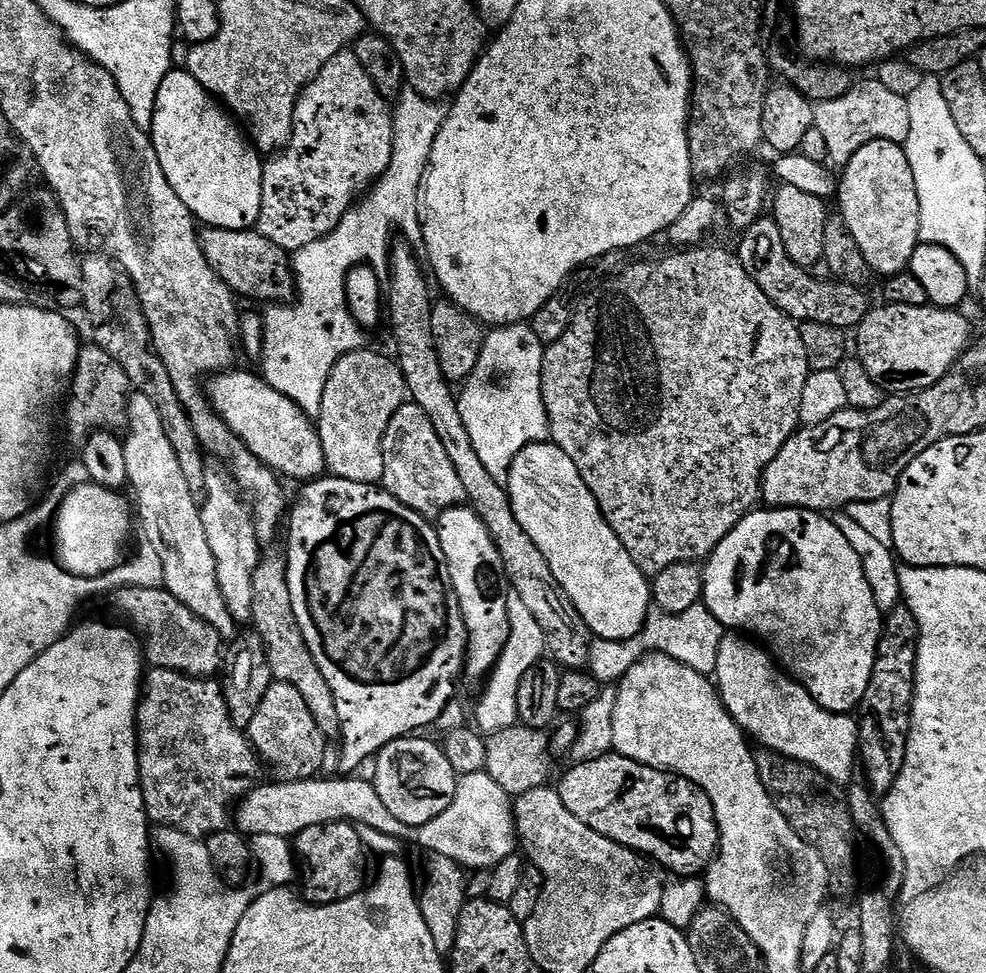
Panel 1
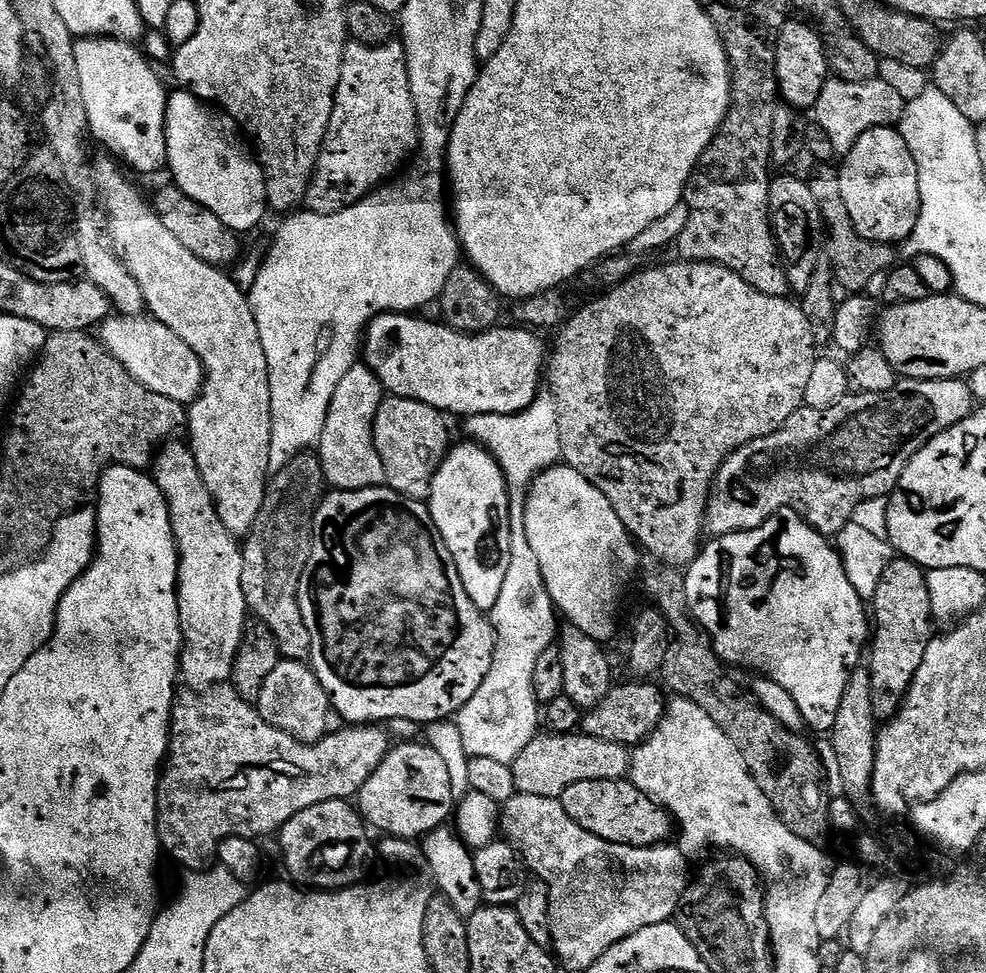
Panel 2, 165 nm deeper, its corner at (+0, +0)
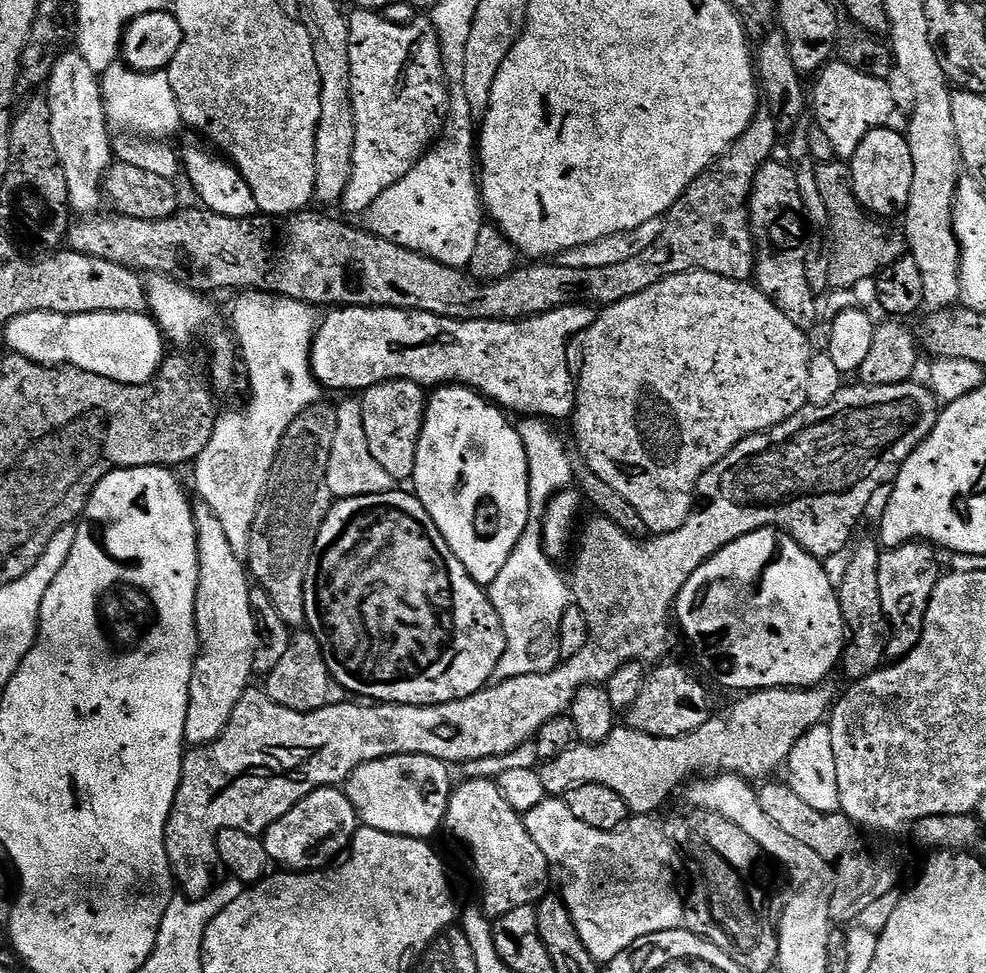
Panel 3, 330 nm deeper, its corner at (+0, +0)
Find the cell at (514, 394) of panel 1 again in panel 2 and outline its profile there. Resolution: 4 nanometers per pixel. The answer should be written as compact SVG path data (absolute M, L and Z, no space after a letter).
M541 394L525 412L513 416L486 414L485 416L469 416L463 421L468 431L467 439L487 448L489 454L500 464L508 483L510 498L510 566L506 566L506 578L502 581L502 594L498 594L498 602L492 608L490 619L492 631L496 634L496 645L493 648L492 665L474 698L466 702L454 717L455 724L462 732L466 754L471 758L491 758L511 764L530 746L530 742L542 728L542 706L534 694L534 665L542 650L553 647L558 636L558 613L552 605L550 594L546 590L546 582L542 582L542 566L538 566L538 557L530 550L530 541L526 539L526 502L528 491L540 473L548 468L557 467L561 463L564 451L558 426L558 406L550 394Z

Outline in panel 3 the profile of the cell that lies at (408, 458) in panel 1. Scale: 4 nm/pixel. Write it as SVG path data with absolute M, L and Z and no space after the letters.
M387 380L378 386L364 389L359 402L362 406L362 426L366 429L370 454L374 454L378 466L382 466L386 474L390 474L392 481L411 481L424 425L425 389L409 380Z

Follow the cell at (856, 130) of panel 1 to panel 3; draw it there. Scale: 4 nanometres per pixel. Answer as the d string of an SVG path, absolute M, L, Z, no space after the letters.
M843 62L825 64L815 80L816 89L810 92L810 108L816 111L815 127L830 138L837 161L851 161L858 146L862 146L862 138L866 138L870 130L883 128L891 121L888 119L896 112L894 94L890 94L887 80L870 78L870 74L862 74Z

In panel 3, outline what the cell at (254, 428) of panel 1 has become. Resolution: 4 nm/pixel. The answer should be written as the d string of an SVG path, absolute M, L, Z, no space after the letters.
M35 312L22 314L9 324L3 325L4 340L8 343L9 353L21 356L35 364L45 366L67 366L80 372L93 372L96 376L110 378L119 384L146 384L155 381L166 360L166 337L151 315L122 314L121 312L95 312L94 314L54 314L53 312Z

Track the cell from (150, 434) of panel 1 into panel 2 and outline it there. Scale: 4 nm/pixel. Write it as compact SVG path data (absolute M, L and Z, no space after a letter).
M169 442L157 452L154 479L168 503L176 549L180 555L176 593L184 643L179 675L187 687L199 690L231 681L250 613L242 594L244 554L241 541L226 530L210 490L206 490L206 482L202 482L191 447L187 443L176 443L180 442Z

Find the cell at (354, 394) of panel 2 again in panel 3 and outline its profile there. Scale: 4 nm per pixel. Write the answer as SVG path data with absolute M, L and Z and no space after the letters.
M344 398L341 400L344 401L335 405L338 414L338 430L334 434L334 447L330 450L330 462L326 470L326 482L330 486L330 494L336 500L349 500L359 496L373 496L393 491L394 481L390 478L390 474L386 474L386 470L382 470L382 466L378 466L374 454L370 454L370 445L366 442L366 429L362 426L362 406L359 399Z

